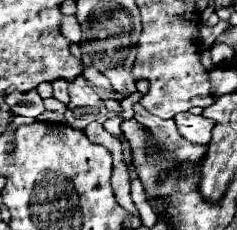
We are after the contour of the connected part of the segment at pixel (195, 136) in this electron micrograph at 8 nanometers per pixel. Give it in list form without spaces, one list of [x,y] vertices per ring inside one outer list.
[[[183,112],[175,116],[175,124],[177,130],[181,132],[181,136],[193,144],[207,144],[211,138],[211,130],[213,130],[213,122],[203,118],[203,116],[195,116],[191,112]]]

